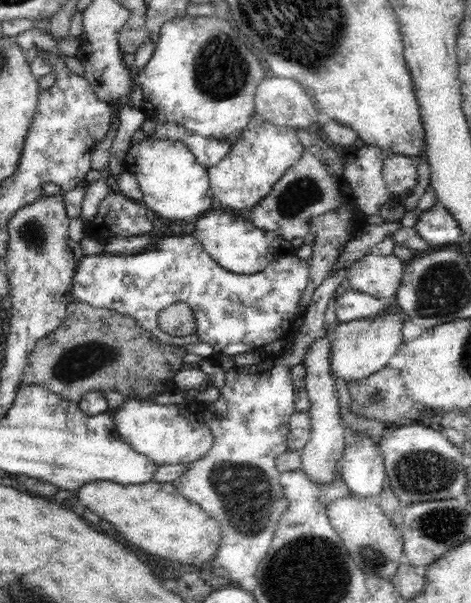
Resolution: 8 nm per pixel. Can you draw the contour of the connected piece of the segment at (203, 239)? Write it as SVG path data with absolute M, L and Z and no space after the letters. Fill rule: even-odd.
M216 205L210 212L199 217L194 235L204 247L204 252L225 271L238 275L256 273L264 269L280 253L296 253L297 250L292 243L284 240L284 237L279 237L275 232L256 228L242 215L230 215L224 211L226 209Z

